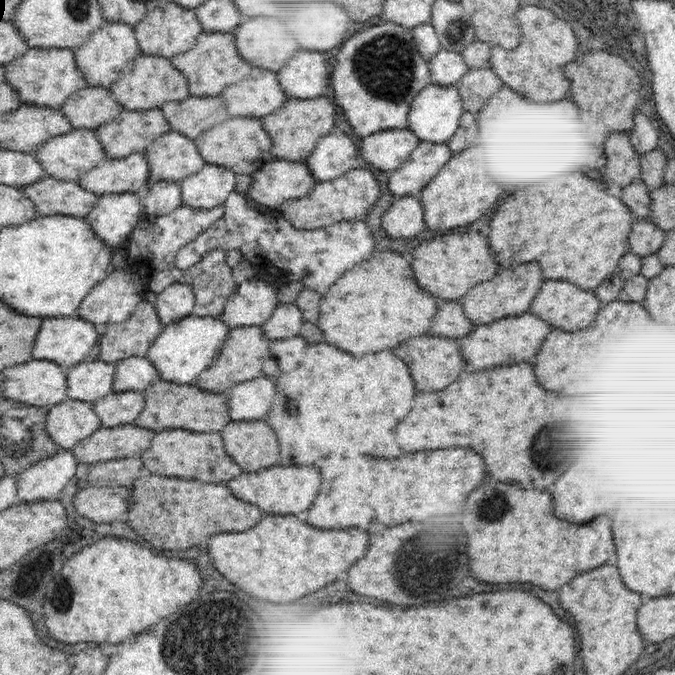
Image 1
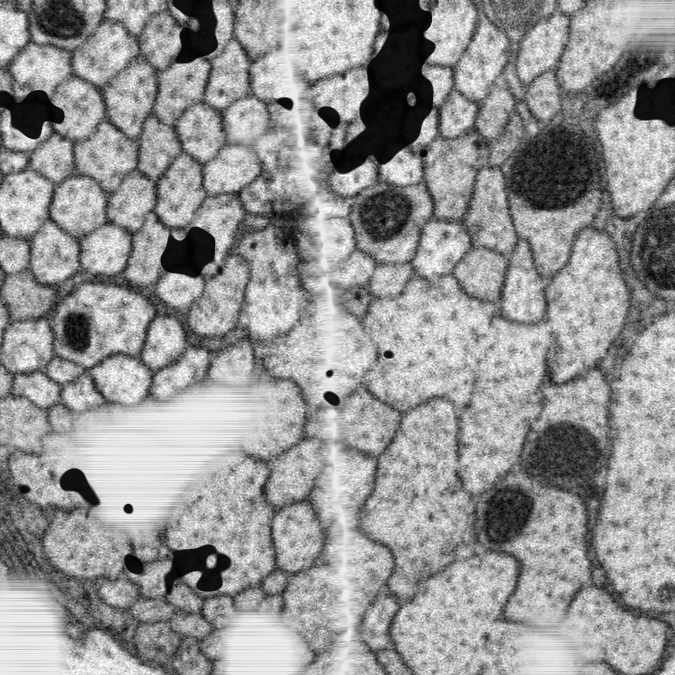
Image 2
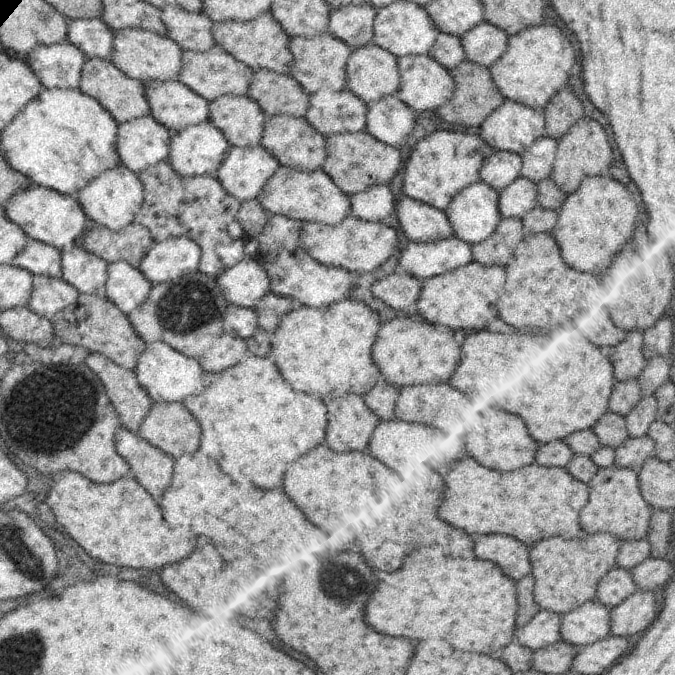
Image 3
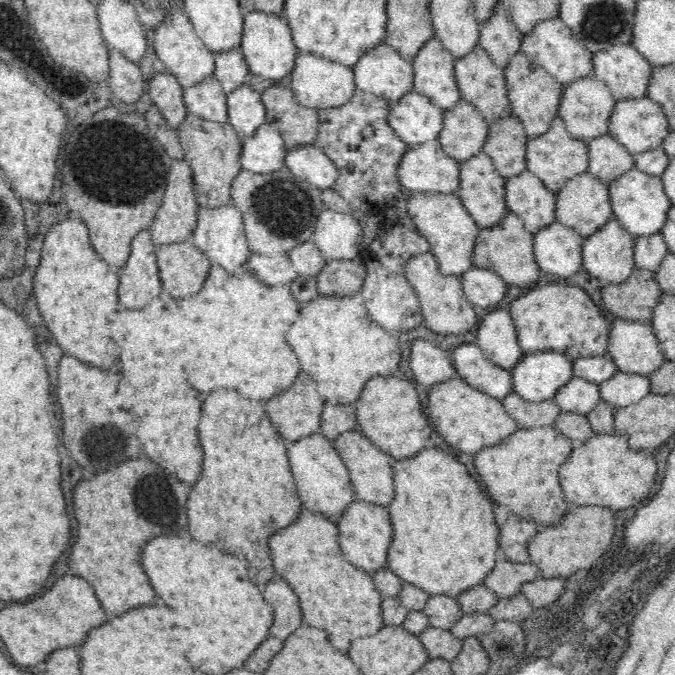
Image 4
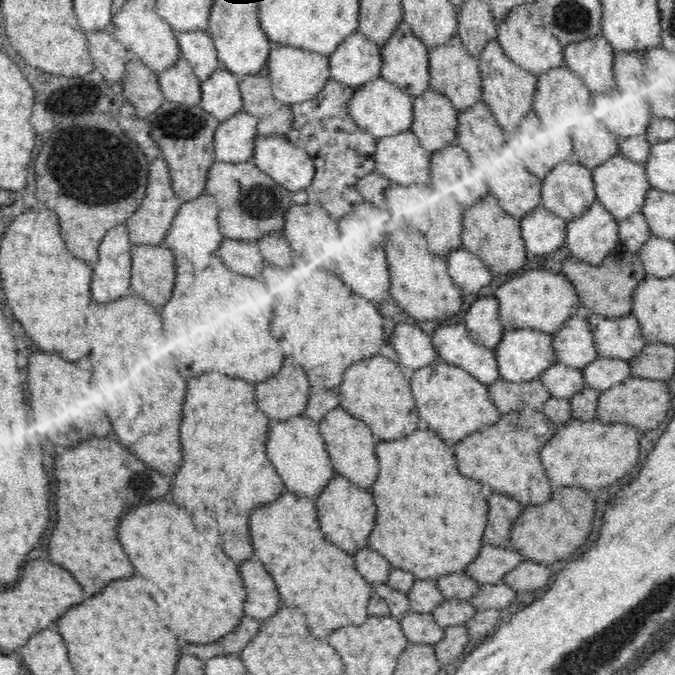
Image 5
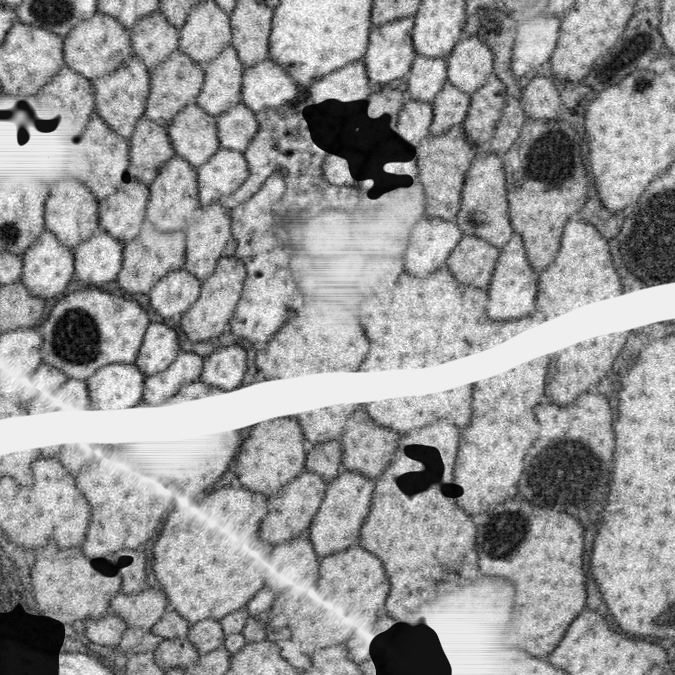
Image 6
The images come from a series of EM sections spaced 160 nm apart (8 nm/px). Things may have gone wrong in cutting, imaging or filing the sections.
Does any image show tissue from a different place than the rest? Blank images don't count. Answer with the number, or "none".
none

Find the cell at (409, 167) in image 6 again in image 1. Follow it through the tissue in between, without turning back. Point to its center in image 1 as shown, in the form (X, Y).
(180, 351)

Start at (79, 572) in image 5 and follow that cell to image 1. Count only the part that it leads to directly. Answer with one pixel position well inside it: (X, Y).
(512, 538)

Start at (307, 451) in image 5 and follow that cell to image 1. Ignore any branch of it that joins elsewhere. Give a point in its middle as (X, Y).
(509, 340)

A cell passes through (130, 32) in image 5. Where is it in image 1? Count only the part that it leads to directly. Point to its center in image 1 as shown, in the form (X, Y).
(68, 422)

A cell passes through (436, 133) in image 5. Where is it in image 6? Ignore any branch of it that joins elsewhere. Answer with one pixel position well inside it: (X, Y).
(194, 133)

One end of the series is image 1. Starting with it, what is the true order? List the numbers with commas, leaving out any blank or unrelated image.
1, 6, 2, 4, 3, 5

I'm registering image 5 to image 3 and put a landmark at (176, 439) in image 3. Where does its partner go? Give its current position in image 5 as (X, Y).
(159, 282)

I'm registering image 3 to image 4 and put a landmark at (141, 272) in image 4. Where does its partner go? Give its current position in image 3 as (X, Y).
(156, 453)

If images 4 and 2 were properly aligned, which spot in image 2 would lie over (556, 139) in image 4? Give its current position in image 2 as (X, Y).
(117, 133)

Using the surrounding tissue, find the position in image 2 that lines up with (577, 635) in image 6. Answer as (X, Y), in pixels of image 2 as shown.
(566, 616)

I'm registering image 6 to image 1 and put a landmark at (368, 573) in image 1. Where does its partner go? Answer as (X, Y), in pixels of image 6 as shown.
(577, 419)

